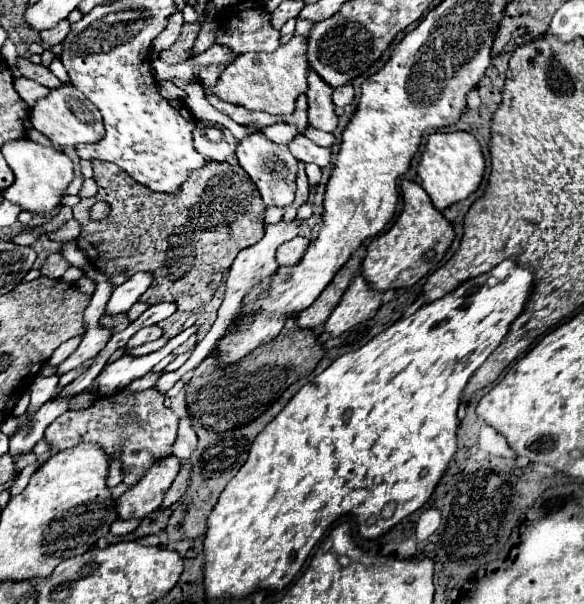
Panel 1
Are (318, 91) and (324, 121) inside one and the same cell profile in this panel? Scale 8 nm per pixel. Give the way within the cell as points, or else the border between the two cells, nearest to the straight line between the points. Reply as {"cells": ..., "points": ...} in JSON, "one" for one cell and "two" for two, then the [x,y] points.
{"cells":"one","points":[[327,106]]}

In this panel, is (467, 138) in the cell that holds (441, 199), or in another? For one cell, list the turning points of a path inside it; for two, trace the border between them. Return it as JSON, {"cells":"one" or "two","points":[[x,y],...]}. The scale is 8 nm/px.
{"cells":"one","points":[[454,168]]}

